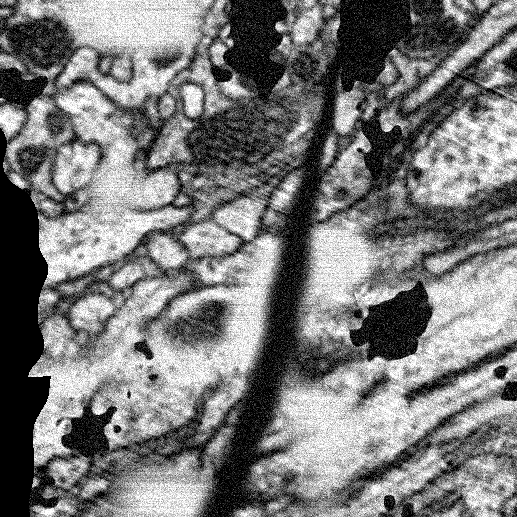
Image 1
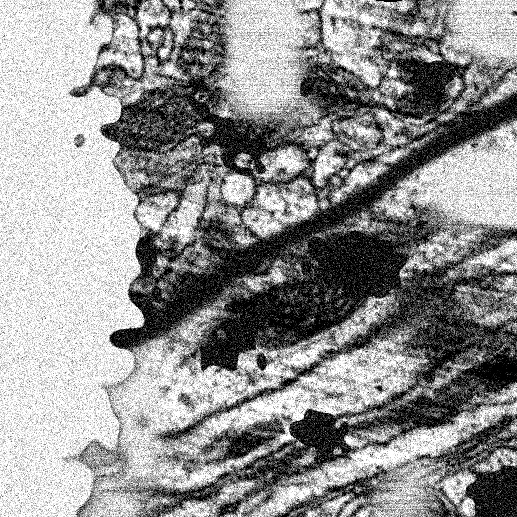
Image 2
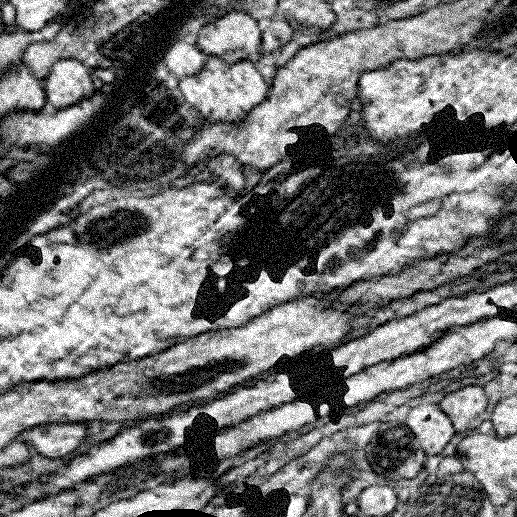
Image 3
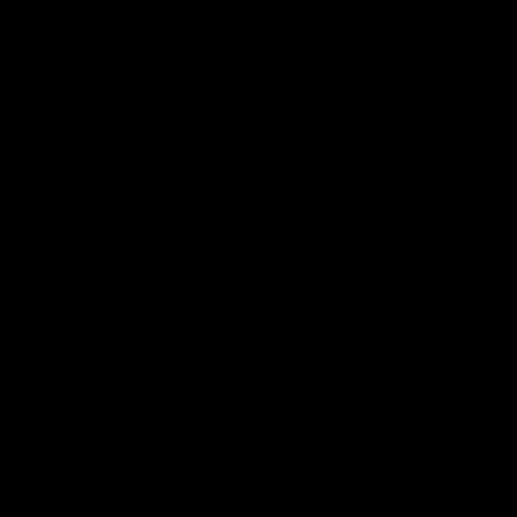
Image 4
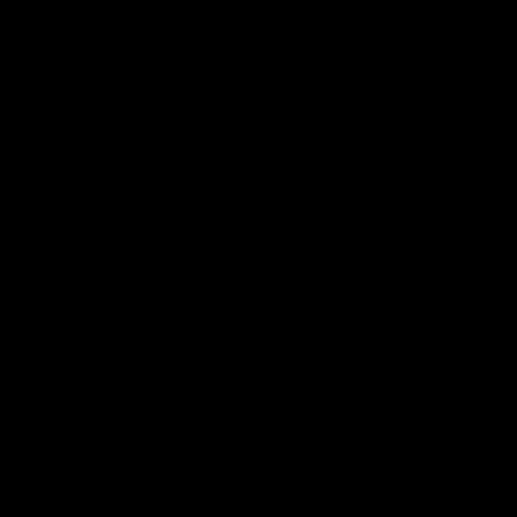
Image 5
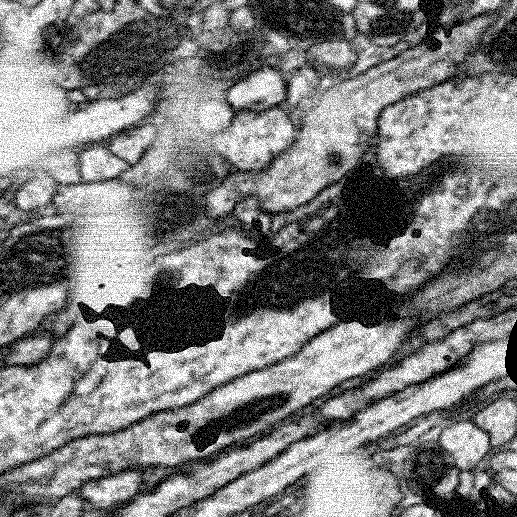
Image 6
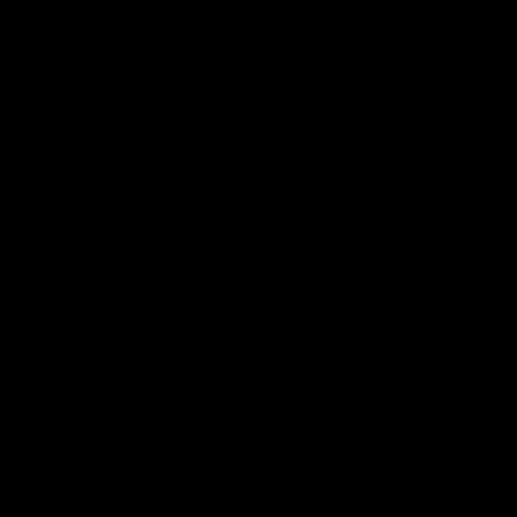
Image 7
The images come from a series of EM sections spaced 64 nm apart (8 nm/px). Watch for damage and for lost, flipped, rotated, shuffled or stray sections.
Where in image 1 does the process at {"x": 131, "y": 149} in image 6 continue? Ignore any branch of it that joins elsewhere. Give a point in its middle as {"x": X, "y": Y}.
{"x": 241, "y": 216}

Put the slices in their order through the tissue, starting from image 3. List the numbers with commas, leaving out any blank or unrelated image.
3, 6, 2, 1

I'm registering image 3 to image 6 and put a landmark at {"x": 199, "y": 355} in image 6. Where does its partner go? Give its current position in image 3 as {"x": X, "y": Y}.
{"x": 161, "y": 308}

